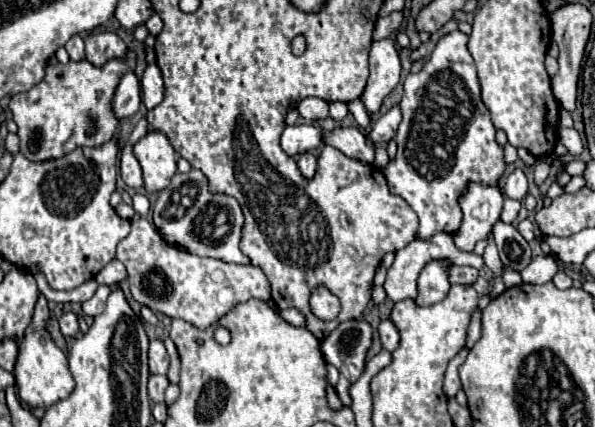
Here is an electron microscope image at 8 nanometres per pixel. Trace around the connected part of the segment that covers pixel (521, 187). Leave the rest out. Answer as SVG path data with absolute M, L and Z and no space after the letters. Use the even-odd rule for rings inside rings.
M514 169L508 177L506 177L506 185L504 185L504 193L506 197L512 199L524 199L524 195L528 193L528 179L524 175L522 169Z

